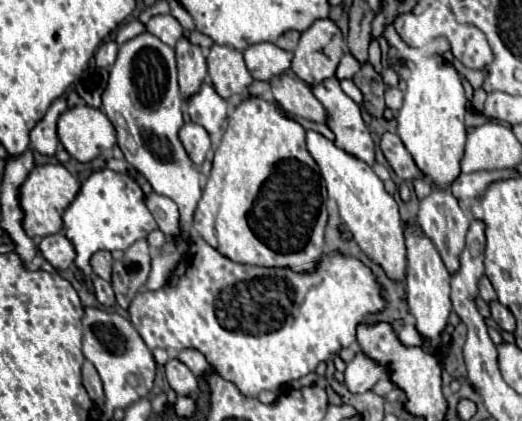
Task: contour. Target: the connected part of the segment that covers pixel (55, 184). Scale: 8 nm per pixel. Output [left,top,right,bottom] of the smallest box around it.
[20,163,80,239]

